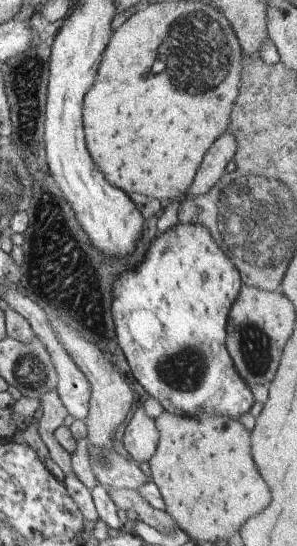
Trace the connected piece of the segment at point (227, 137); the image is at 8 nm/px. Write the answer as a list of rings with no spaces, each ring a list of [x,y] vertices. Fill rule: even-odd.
[[[226,130],[207,150],[197,170],[193,186],[189,188],[187,193],[192,192],[196,196],[208,194],[222,178],[222,175],[226,173],[228,162],[237,159],[238,148],[239,144],[235,134]]]

